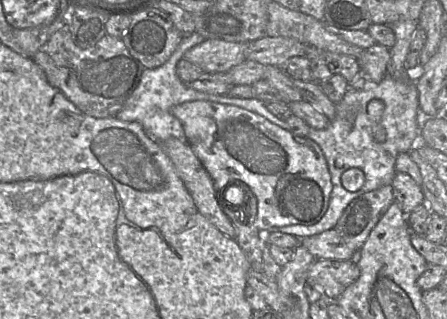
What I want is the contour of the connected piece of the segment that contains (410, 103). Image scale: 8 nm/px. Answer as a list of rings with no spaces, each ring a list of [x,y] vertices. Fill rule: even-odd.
[[[386,76],[378,83],[368,81],[361,90],[348,88],[343,98],[335,104],[335,116],[324,129],[309,129],[307,137],[321,148],[328,165],[332,191],[329,206],[324,216],[315,224],[290,225],[273,229],[304,239],[333,229],[345,208],[355,198],[363,193],[374,191],[382,186],[391,185],[394,176],[396,158],[401,153],[409,153],[420,142],[420,123],[422,116],[419,112],[418,90],[416,83],[406,78],[393,78]],[[373,99],[383,102],[383,111],[380,121],[370,116],[367,111],[368,103]],[[381,124],[386,131],[386,139],[378,142],[373,138],[372,126]],[[349,168],[358,168],[365,175],[363,186],[351,192],[346,190],[341,183],[341,175]]]

